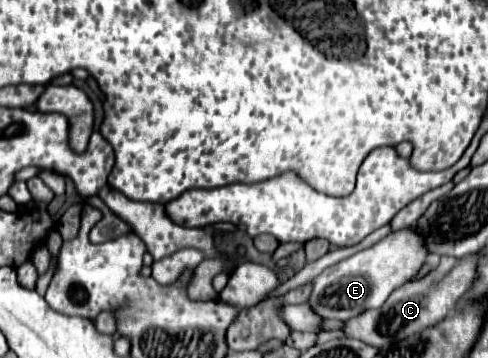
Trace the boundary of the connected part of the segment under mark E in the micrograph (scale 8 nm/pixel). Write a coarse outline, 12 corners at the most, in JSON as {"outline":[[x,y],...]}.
{"outline":[[415,227],[315,281],[309,305],[347,321],[381,307],[427,259]]}

